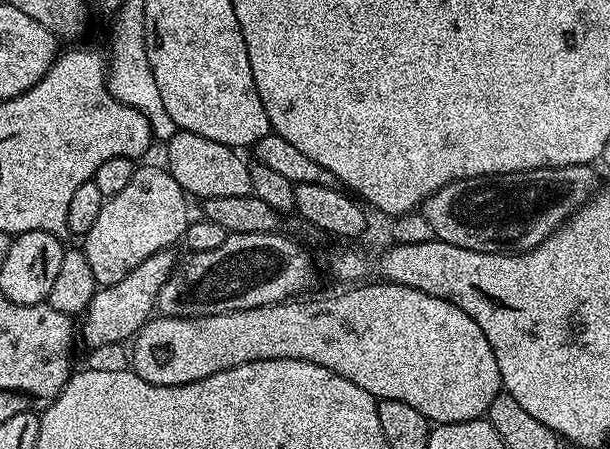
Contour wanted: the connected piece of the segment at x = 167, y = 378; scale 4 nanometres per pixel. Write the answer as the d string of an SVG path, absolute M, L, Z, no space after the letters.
M366 281L343 291L346 291L343 295L330 295L327 299L283 301L247 311L199 315L196 319L171 315L152 317L132 340L132 370L152 385L171 387L200 381L212 377L212 373L252 361L303 359L324 365L324 369L332 369L332 373L352 381L352 385L364 389L377 400L404 401L404 405L420 409L420 413L424 413L434 425L472 421L485 416L488 405L492 405L498 392L503 390L500 365L496 365L496 353L492 353L484 329L480 329L464 309L452 305L447 299L432 297L420 289L399 283Z

